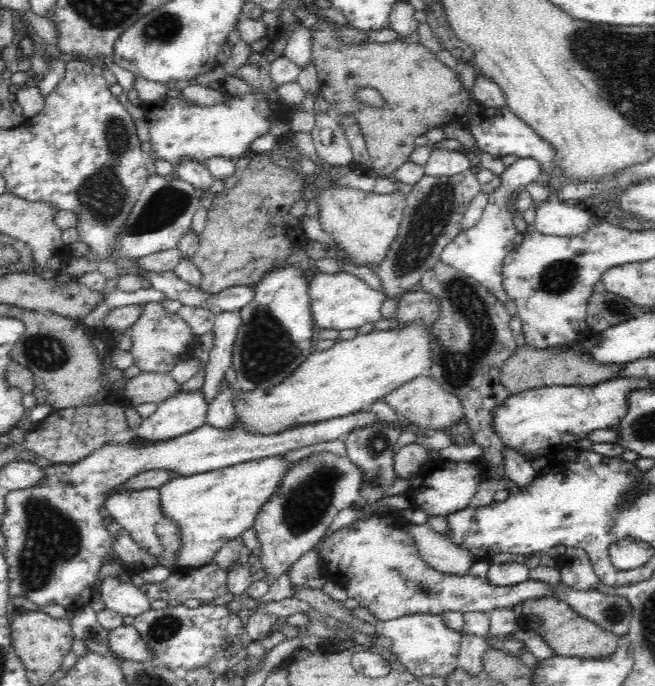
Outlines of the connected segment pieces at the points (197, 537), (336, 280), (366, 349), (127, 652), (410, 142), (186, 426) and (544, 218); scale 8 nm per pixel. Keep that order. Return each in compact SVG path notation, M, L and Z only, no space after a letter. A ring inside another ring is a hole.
M284 455L270 456L267 458L260 458L259 460L250 460L240 464L225 466L224 468L219 468L210 472L193 474L192 476L174 477L158 488L160 493L160 507L162 507L162 511L164 511L164 517L170 519L170 522L176 523L176 525L178 525L178 533L180 533L180 545L182 545L182 548L178 550L178 562L176 562L177 569L181 567L200 567L214 562L214 555L220 550L220 548L222 548L222 546L224 546L224 544L226 544L226 542L236 538L236 536L241 536L242 532L252 528L260 509L266 504L266 502L268 502L268 500L270 500L270 498L272 498L272 496L274 496L274 494L276 494L276 492L278 492L278 484L280 484L280 480L284 478L284 474L286 474L294 464L296 464L296 461L290 462L290 460L284 458Z
M347 271L336 274L314 272L309 278L309 297L311 312L316 326L324 330L359 329L363 324L379 322L381 306L387 299L384 291L371 288L360 277Z
M413 323L407 326L395 324L389 330L374 330L370 334L359 334L353 340L336 342L324 352L312 351L310 356L296 368L282 384L268 388L268 390L239 391L232 397L237 421L247 428L247 432L254 434L274 434L284 432L286 428L296 428L300 424L316 424L326 422L340 416L348 416L354 412L369 410L375 400L383 399L394 389L400 388L418 376L426 374L432 366L432 343L430 325Z
M124 624L114 630L108 630L108 639L110 651L116 653L118 657L141 663L154 658L154 653L148 649L146 641L132 625Z
M323 16L310 28L312 33L312 61L318 71L321 93L332 107L335 116L354 115L361 132L365 137L365 145L371 156L372 170L378 176L392 178L393 172L409 161L411 152L415 149L414 139L424 134L430 128L450 124L456 116L469 113L468 94L464 90L464 84L460 81L460 75L452 68L446 66L432 53L430 49L421 43L408 40L396 40L396 42L360 42L360 44L346 44L337 38L335 34L336 24ZM360 88L374 88L382 99L386 99L389 105L386 109L374 109L355 100L356 90Z
M202 390L194 393L180 393L163 400L156 411L141 420L140 426L132 430L133 438L142 443L158 443L166 440L173 440L175 437L183 436L192 432L195 428L202 426L205 422L209 404L205 401Z
M560 200L535 201L535 222L532 230L548 236L571 237L588 230L594 219L583 205L568 205Z

